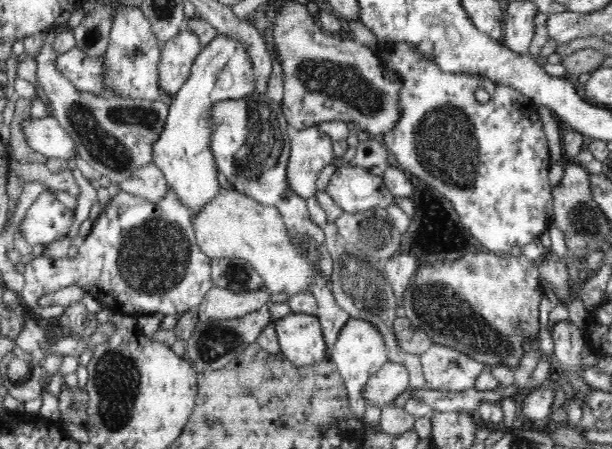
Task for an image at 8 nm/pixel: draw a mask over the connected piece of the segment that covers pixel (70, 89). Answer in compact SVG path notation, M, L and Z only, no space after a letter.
M54 30L47 31L46 39L35 59L37 61L37 84L39 84L43 94L49 98L53 107L53 116L59 124L68 132L78 149L83 160L90 164L92 168L107 176L111 183L121 184L132 175L132 172L144 164L153 163L152 148L153 143L159 138L161 131L168 117L169 105L160 100L131 99L121 96L101 96L91 92L77 90L59 71L57 71L57 56L59 53L52 48L55 33Z

